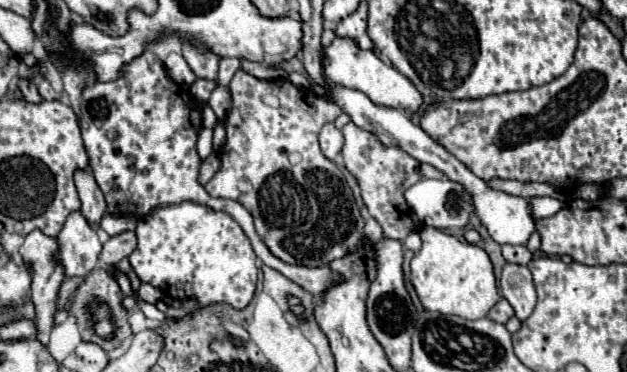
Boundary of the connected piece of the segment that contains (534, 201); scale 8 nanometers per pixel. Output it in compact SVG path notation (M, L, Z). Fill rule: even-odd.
M530 197L528 203L530 203L530 213L534 215L534 219L552 217L564 207L562 201L552 199L552 197Z

